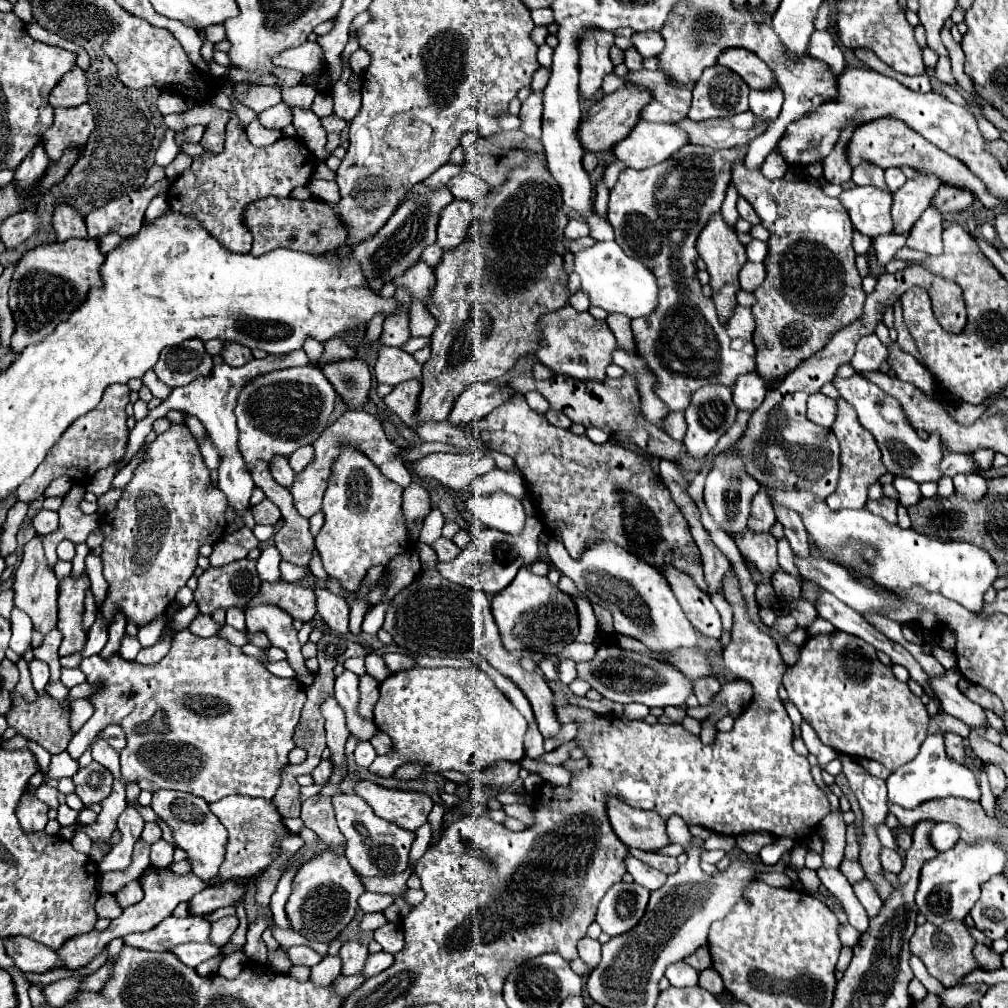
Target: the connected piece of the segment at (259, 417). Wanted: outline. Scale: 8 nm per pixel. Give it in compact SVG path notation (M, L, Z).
M311 365L277 369L251 379L237 397L237 449L245 459L247 471L257 461L271 461L275 455L289 457L297 447L311 445L329 425L331 413L337 403L335 389L327 383L325 375Z

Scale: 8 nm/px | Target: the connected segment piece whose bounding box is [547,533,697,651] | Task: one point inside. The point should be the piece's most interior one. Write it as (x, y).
(643, 606)

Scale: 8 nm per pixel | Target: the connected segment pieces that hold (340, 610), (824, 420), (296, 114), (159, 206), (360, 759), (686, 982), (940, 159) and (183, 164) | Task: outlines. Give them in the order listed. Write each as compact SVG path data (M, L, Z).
M315 589L317 593L317 613L325 619L325 623L341 635L349 633L349 603L339 597L333 595L325 589Z
M813 393L809 395L809 401L807 401L807 417L817 423L817 425L823 425L823 427L831 427L833 421L835 421L835 415L837 415L837 401L823 395L823 393Z
M293 109L293 125L299 131L301 139L305 145L315 153L319 161L325 161L329 157L325 143L327 143L327 133L321 125L321 119L313 111L303 111L303 109Z
M159 195L157 199L153 199L153 201L151 201L151 205L149 205L147 213L145 213L145 223L149 223L149 221L157 219L157 217L159 217L159 215L163 215L167 209L169 209L167 195Z
M361 741L361 743L357 745L357 749L355 749L353 757L355 757L355 763L357 763L359 767L369 767L369 765L373 763L373 759L377 757L377 751L373 749L373 745L371 745L371 743Z
M679 961L679 963L673 963L673 965L667 969L665 977L669 979L669 983L671 983L673 987L691 987L691 985L697 985L699 973L697 973L693 967L689 967L687 963Z
M877 119L877 121L857 127L845 147L845 155L847 155L847 161L851 167L857 167L861 163L873 163L881 169L907 165L915 171L925 171L929 175L937 175L937 179L941 179L941 185L951 185L951 187L961 187L961 189L973 191L973 197L979 199L983 203L983 207L987 207L987 209L1005 207L1005 203L1001 203L1001 199L993 199L993 195L989 195L989 191L985 191L985 183L981 183L981 179L977 179L977 175L973 175L959 159L937 149L933 143L929 143L921 135L913 133L905 123L901 123L897 119Z
M179 153L175 159L173 159L173 163L165 169L165 173L167 173L167 179L177 179L187 167L191 165L191 157L189 155L185 155L185 153Z

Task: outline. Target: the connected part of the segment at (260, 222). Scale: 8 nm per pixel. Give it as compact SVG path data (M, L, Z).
M267 197L267 199L255 201L247 207L243 221L249 227L251 235L255 237L255 251L251 251L253 255L263 255L277 247L287 247L293 251L321 255L327 251L335 251L347 239L347 231L339 223L333 207L315 197L311 197L307 201L297 201L291 197L287 197L287 199Z

